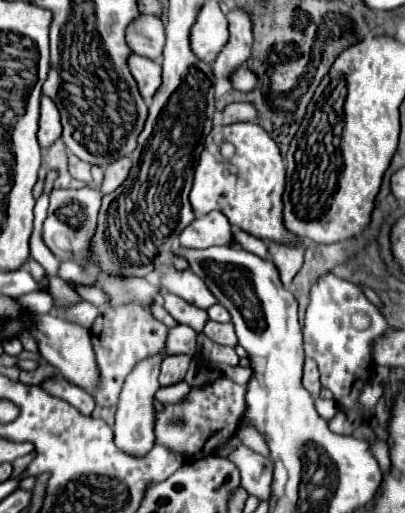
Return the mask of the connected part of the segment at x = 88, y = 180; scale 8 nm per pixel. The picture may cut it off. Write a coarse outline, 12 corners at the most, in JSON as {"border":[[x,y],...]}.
{"border":[[69,154],[69,174],[93,186],[91,164]]}

